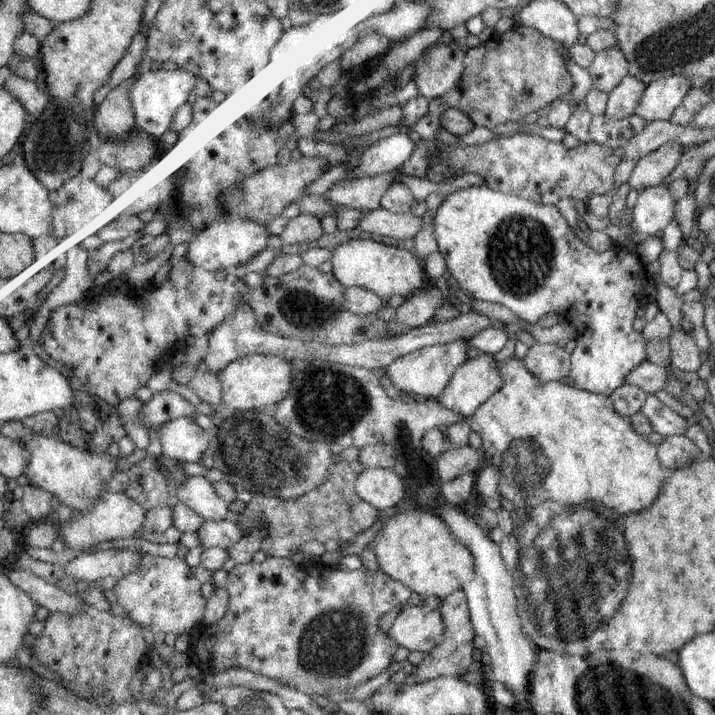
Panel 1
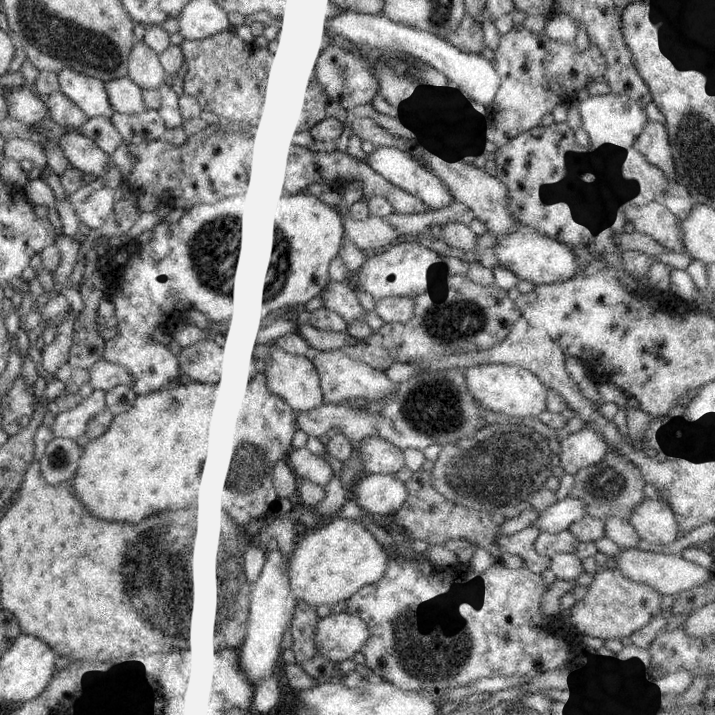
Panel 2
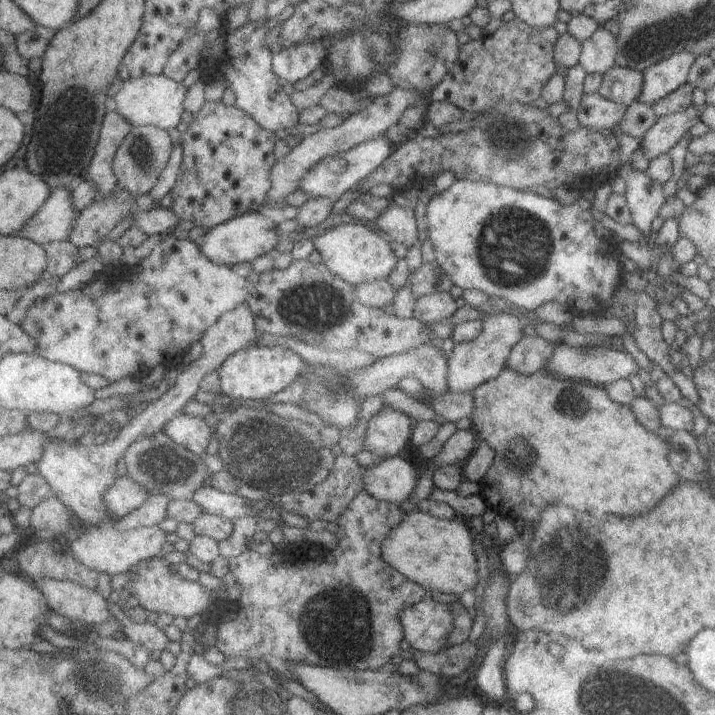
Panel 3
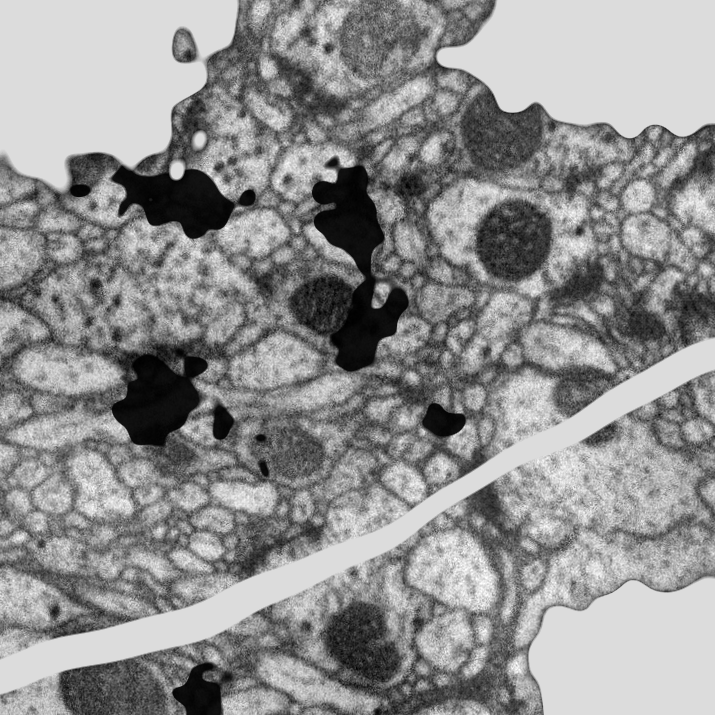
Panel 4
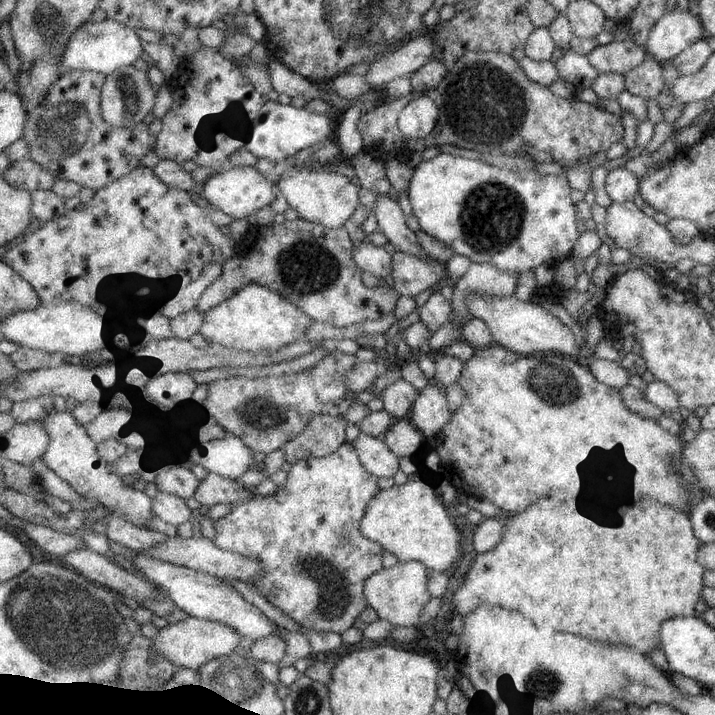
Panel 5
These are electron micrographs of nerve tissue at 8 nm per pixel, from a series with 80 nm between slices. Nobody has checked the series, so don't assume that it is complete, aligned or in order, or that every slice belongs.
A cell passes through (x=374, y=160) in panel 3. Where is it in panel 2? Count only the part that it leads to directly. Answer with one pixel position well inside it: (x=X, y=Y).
(x=394, y=165)

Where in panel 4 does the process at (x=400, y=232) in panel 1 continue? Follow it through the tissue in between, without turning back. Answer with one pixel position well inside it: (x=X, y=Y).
(x=411, y=242)

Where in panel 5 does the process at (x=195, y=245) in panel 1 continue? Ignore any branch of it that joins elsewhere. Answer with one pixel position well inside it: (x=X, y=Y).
(x=241, y=191)

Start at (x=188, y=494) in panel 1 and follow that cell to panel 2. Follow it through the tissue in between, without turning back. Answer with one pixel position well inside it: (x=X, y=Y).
(x=556, y=518)

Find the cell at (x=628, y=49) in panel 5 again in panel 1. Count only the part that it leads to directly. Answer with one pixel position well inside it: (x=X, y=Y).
(x=621, y=101)

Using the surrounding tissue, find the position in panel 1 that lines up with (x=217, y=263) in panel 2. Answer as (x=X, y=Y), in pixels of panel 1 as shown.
(x=533, y=265)

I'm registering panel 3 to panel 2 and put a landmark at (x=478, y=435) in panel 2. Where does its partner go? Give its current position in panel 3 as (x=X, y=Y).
(x=281, y=418)

